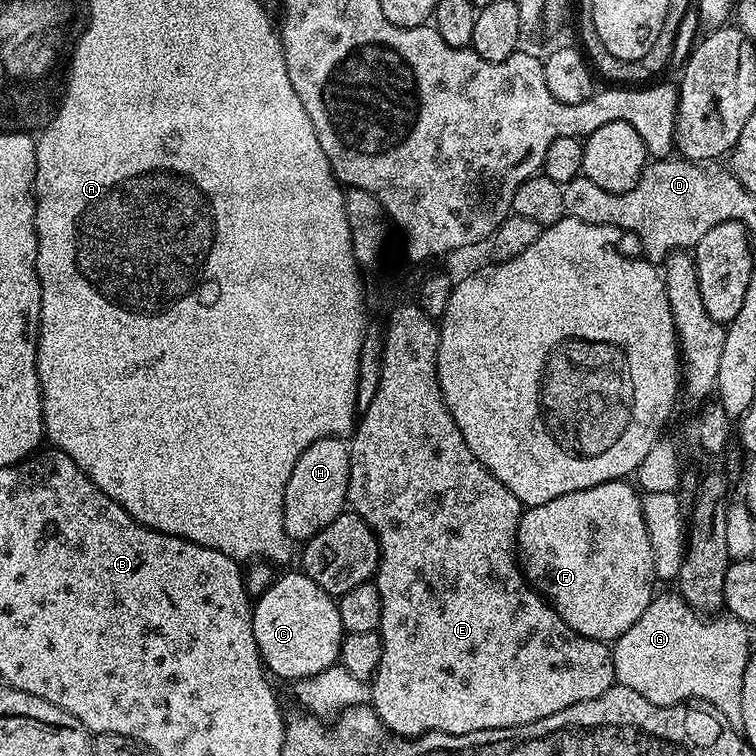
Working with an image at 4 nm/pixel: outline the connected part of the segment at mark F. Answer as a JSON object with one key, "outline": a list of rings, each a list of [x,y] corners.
{"outline":[[[627,479],[602,482],[586,490],[562,494],[562,498],[542,502],[542,506],[524,508],[516,535],[518,560],[528,583],[552,605],[566,626],[586,638],[605,642],[615,642],[630,630],[630,626],[634,626],[634,622],[638,622],[638,618],[642,618],[654,595],[652,587],[658,584],[654,550],[650,546],[644,517],[644,502],[641,493],[628,483]]]}

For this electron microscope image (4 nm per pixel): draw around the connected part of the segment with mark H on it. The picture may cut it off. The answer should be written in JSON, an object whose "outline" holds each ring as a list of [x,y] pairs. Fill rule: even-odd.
{"outline":[[[341,437],[322,438],[310,445],[302,458],[298,458],[290,482],[286,482],[284,525],[289,538],[294,542],[307,542],[311,536],[330,526],[330,522],[345,511],[349,482],[350,448]]]}

